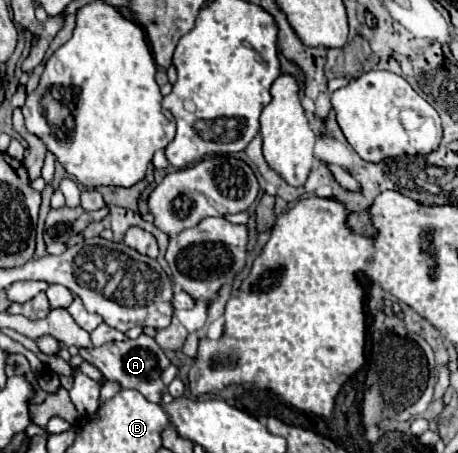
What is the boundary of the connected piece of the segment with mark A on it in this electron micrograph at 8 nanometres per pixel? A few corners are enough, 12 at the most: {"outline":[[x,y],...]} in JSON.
{"outline":[[154,338],[82,348],[106,380],[162,402],[156,366],[168,362]]}

